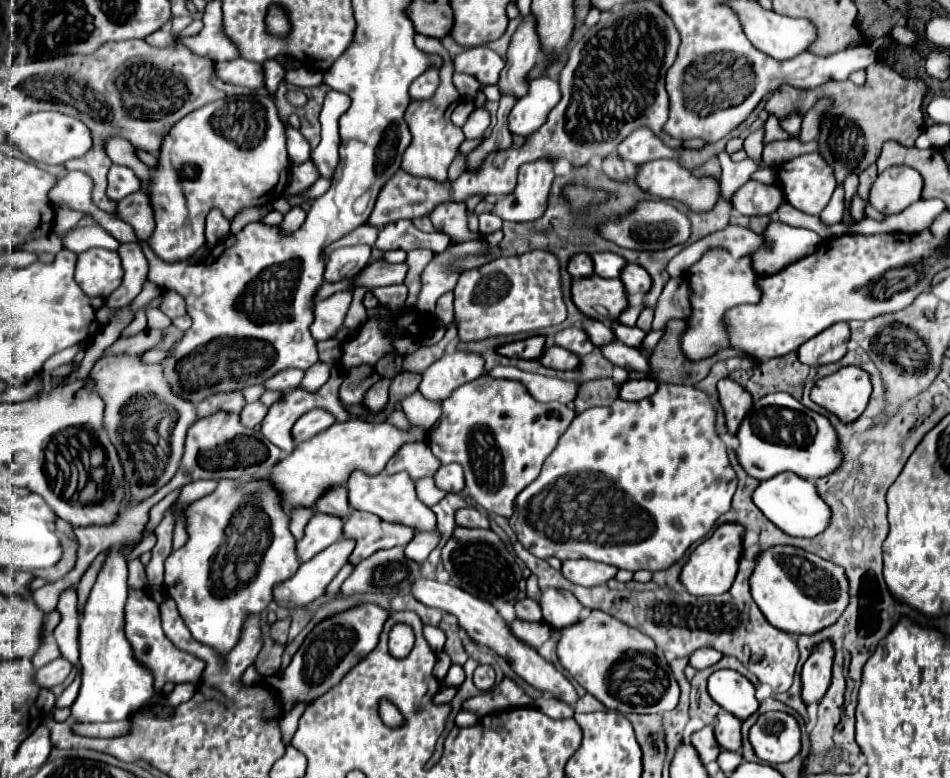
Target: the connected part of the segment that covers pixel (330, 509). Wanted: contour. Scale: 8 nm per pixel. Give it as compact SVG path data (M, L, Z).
M339 486L339 488L331 490L331 494L327 494L327 498L319 500L317 510L323 512L323 514L339 516L339 518L349 518L351 516L351 506L347 502L347 488Z

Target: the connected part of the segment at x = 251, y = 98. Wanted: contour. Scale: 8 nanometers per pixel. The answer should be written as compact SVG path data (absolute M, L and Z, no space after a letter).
M267 94L229 96L209 102L181 118L161 146L159 170L151 180L151 204L155 210L155 232L151 234L151 250L163 262L181 262L191 258L205 244L205 216L211 208L219 208L229 220L243 206L271 204L287 186L289 154L285 146L285 126L279 120L275 102Z

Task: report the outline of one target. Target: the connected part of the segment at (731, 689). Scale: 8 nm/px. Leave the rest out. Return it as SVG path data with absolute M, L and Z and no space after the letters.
M719 670L709 678L711 698L727 712L739 720L747 720L759 710L759 700L755 698L755 686L735 670Z

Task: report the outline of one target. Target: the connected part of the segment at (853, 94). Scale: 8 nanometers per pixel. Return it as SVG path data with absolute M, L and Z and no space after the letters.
M867 74L865 86L857 86L853 82L835 82L829 80L813 90L797 90L793 86L779 86L771 98L765 102L765 110L783 118L791 110L805 114L813 102L821 96L831 96L835 100L833 108L827 112L821 124L819 136L819 152L831 162L835 168L837 182L849 172L861 172L869 164L873 164L881 152L885 140L897 140L903 146L913 146L917 136L923 132L923 96L927 88L921 80L905 80L899 74Z

